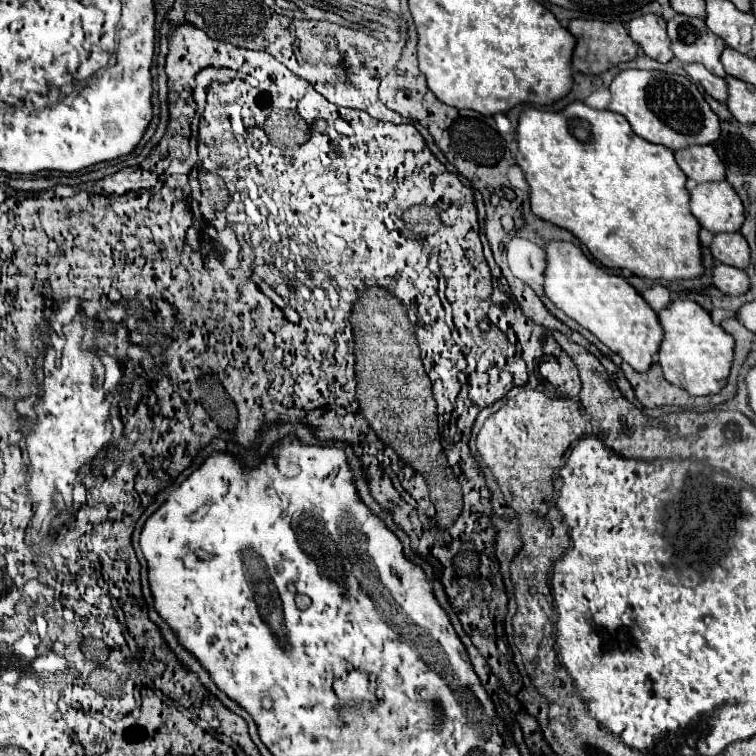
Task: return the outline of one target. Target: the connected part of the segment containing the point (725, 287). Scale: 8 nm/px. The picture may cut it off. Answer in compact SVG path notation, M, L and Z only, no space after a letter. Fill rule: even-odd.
M716 263L712 271L712 283L726 295L744 295L750 289L750 279L746 271L724 263Z

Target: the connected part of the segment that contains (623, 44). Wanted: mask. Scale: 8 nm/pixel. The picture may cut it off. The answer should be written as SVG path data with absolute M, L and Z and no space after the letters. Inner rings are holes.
M574 19L574 21L570 21L568 31L578 39L572 65L574 65L576 71L582 71L586 75L600 75L600 73L608 71L610 67L614 67L618 63L628 63L628 61L636 59L638 51L640 51L640 47L632 41L628 31L624 29L624 25L618 23L618 21L604 23L604 21Z

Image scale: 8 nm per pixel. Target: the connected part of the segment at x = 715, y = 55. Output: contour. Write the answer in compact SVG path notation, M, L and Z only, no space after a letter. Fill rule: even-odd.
M674 15L668 21L668 37L672 39L672 51L682 63L702 63L708 71L718 77L726 77L720 55L724 51L724 41L714 35L704 19Z

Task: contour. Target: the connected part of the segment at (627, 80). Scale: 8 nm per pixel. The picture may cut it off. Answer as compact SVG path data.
M626 69L614 77L610 91L610 111L624 115L634 133L646 141L666 145L676 151L690 145L710 145L720 137L718 115L710 109L698 85L688 77L670 75L664 71Z

